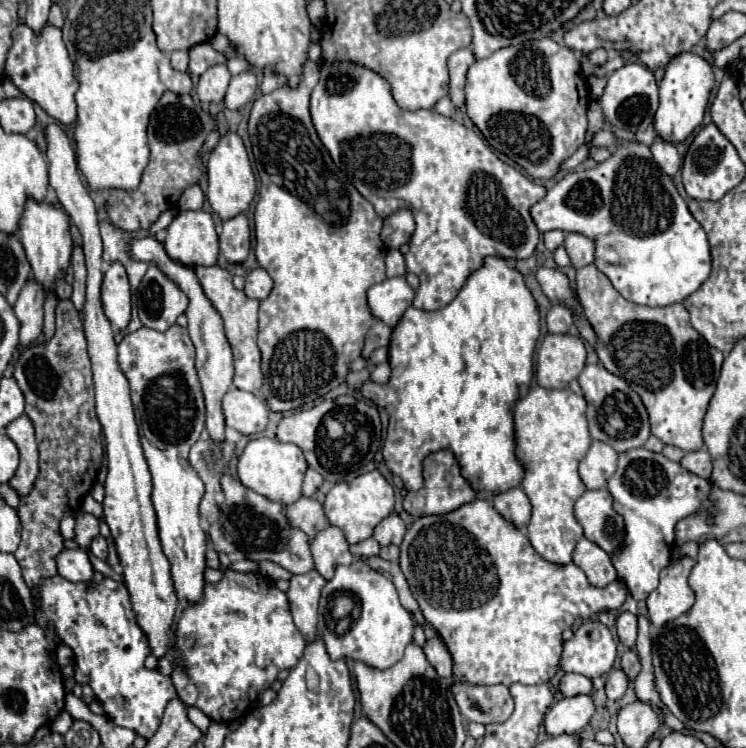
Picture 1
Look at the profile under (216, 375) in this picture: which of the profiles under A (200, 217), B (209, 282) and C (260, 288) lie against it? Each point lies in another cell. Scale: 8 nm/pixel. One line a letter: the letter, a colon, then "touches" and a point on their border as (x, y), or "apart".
A: touches (174, 259)
B: touches (222, 322)
C: apart

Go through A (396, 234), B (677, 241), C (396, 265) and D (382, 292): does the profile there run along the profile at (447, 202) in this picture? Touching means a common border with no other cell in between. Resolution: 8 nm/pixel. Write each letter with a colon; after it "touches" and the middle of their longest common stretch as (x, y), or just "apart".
A: touches (413, 218)
B: touches (530, 214)
C: touches (405, 264)
D: touches (413, 298)

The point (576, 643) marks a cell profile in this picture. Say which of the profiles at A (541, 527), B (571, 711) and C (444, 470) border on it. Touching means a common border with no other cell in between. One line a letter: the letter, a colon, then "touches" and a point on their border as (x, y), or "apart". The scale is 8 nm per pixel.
A: apart
B: apart
C: apart

